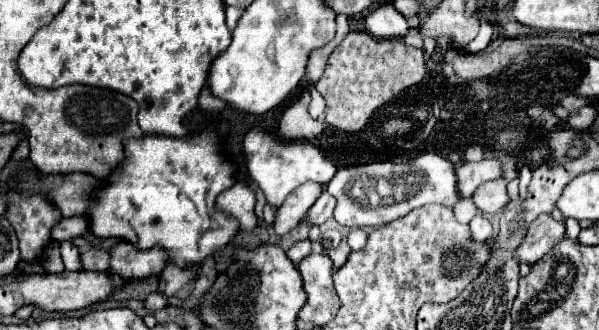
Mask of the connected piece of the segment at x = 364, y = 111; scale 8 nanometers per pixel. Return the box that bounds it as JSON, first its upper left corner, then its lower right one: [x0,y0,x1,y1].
[316,31,426,132]

